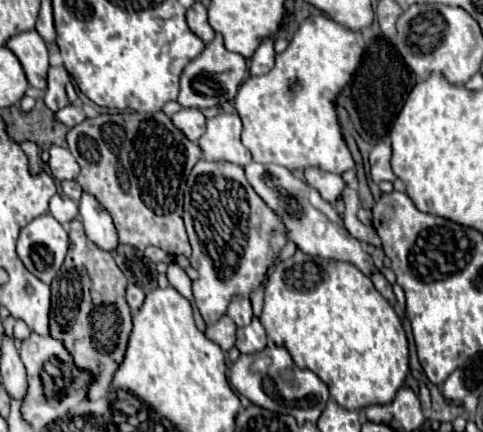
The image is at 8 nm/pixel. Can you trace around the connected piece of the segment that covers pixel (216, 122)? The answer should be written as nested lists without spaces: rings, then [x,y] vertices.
[[[220,112],[214,118],[208,120],[206,132],[198,140],[202,154],[206,160],[226,160],[234,162],[238,166],[246,166],[252,162],[250,150],[240,142],[242,122],[238,114],[226,114]]]

